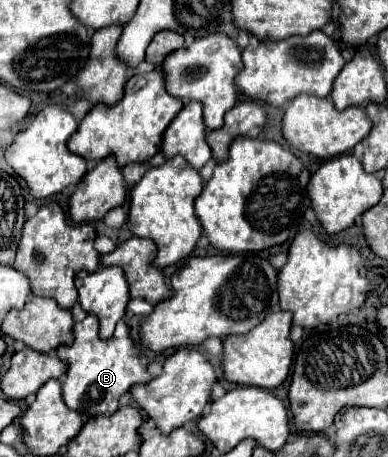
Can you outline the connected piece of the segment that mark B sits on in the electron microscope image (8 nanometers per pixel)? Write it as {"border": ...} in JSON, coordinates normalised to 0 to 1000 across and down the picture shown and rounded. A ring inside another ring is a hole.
{"border":[[[222,689],[216,702],[191,711],[191,751],[160,755],[144,764],[144,777],[175,794],[170,829],[160,838],[165,877],[180,895],[222,908],[289,908],[309,891],[304,873],[356,838],[387,838],[392,821],[381,816],[376,799],[366,794],[361,777],[351,772],[345,746],[320,737],[284,737],[258,742],[258,702],[247,689]]]}

